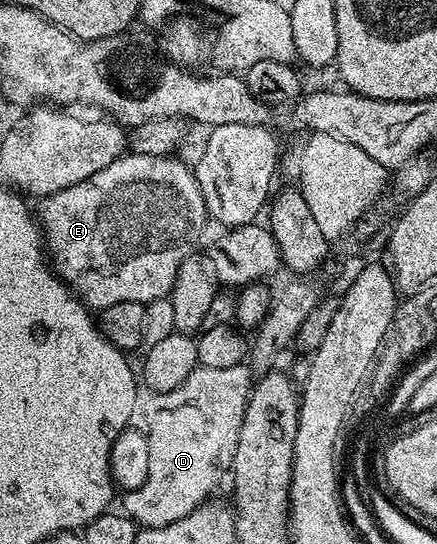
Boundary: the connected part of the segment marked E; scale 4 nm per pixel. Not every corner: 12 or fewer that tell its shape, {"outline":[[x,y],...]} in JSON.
{"outline":[[123,154],[36,208],[91,310],[169,297],[208,224],[193,171]]}

